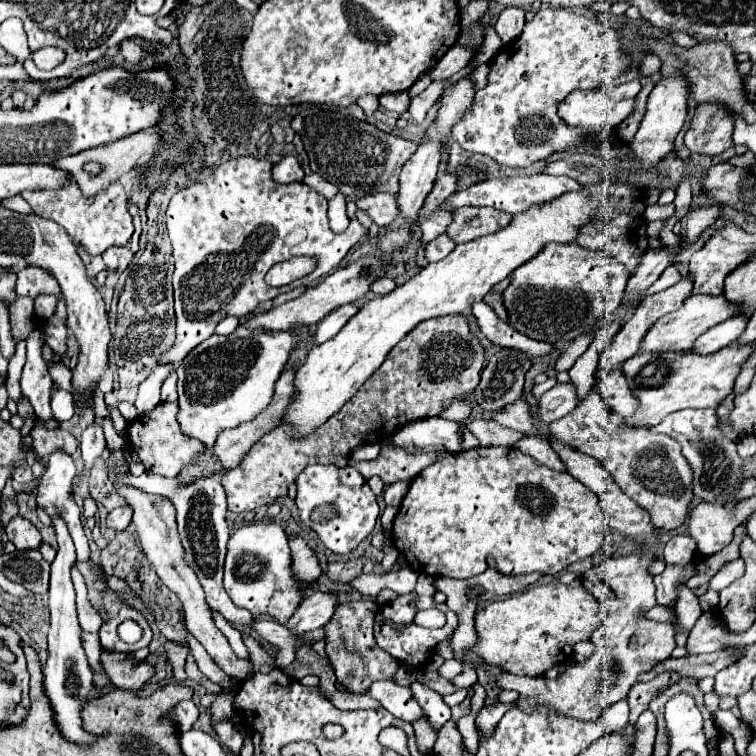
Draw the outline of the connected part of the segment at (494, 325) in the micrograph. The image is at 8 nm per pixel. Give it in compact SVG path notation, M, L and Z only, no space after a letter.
M478 302L476 306L472 306L472 314L478 322L480 332L496 346L512 346L512 348L520 348L524 350L528 356L550 356L554 350L558 350L556 346L548 344L548 342L536 342L528 336L522 336L520 332L516 332L510 324L502 322L494 310L486 304L486 302Z

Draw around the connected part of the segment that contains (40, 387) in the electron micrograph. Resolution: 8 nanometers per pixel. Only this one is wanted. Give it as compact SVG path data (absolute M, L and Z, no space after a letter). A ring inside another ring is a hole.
M32 330L32 334L26 340L28 354L26 354L26 366L22 370L22 394L30 400L34 414L40 420L50 420L50 392L52 392L52 378L48 372L48 366L42 358L42 344L44 334L42 330Z

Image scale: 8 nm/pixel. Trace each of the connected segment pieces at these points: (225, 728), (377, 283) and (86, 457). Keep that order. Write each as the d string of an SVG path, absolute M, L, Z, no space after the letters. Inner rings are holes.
M224 720L224 722L212 722L212 728L214 728L214 732L218 734L220 742L222 742L230 752L240 752L244 736L240 734L240 730L238 730L230 720Z
M382 276L382 278L374 280L372 286L370 286L370 290L372 290L376 296L386 296L386 294L390 294L394 288L396 288L396 284L394 284L394 280L388 278L388 276Z
M92 422L86 426L86 430L82 432L82 440L80 440L80 450L82 450L82 460L86 464L84 474L90 472L94 460L98 456L102 456L102 452L106 450L106 440L104 440L104 430L100 424Z

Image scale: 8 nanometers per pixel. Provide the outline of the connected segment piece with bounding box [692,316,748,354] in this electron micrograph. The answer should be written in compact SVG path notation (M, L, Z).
M732 316L716 326L712 326L710 330L706 330L704 334L700 334L700 338L696 338L692 352L694 354L712 354L718 352L720 348L732 344L746 328L746 318L744 316Z

